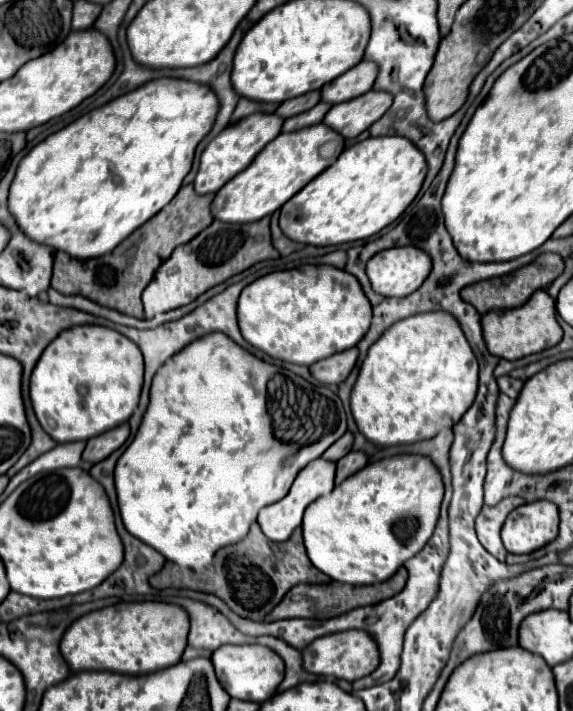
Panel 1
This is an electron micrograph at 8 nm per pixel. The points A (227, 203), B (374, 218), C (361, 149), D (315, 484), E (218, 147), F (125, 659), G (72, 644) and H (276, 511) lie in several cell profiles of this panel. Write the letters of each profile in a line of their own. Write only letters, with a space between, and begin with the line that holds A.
A
B C
D H
E
F G

